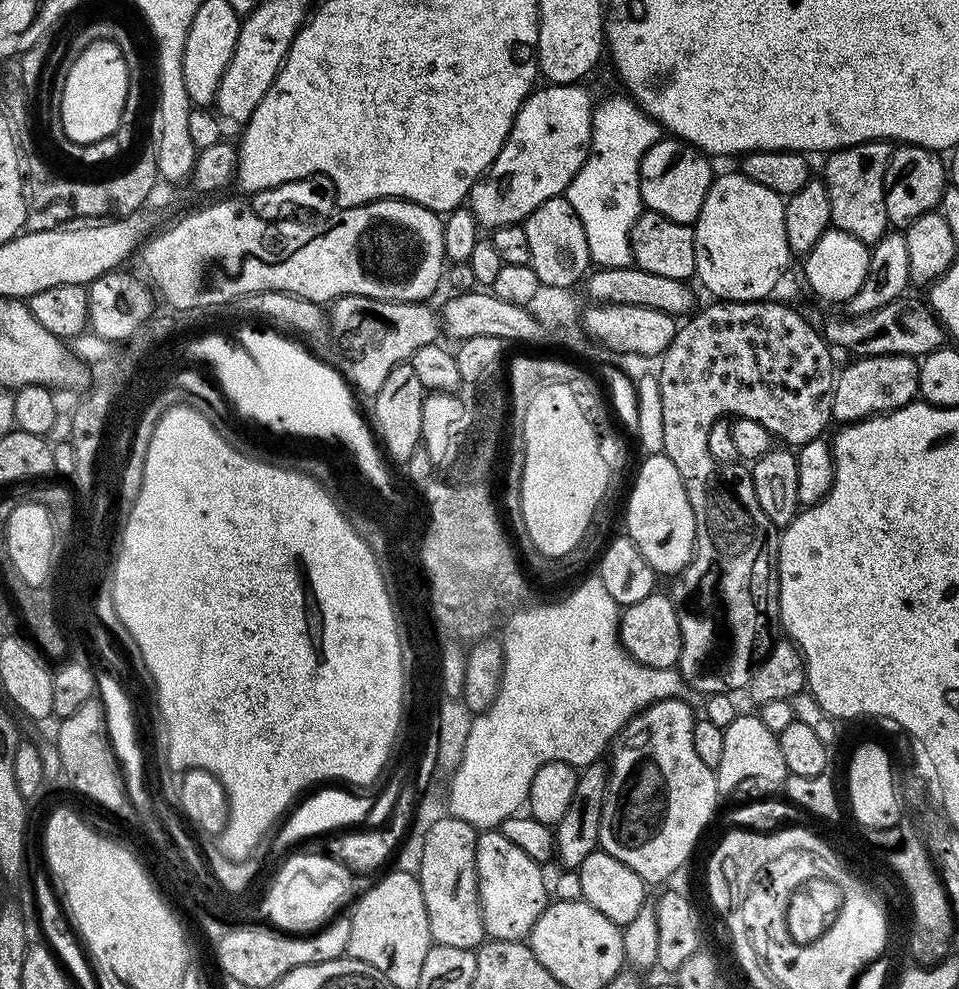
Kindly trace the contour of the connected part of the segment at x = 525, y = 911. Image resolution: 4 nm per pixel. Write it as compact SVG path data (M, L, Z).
M484 830L476 838L476 879L480 889L480 910L485 933L493 940L523 941L531 932L534 922L544 912L550 903L550 888L544 884L544 871L526 853L518 850L510 838L503 836L499 830Z

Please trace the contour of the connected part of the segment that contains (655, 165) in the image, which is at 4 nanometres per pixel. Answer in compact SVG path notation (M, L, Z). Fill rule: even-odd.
M661 138L646 150L641 160L640 188L643 207L679 224L695 225L702 210L702 202L706 202L706 194L714 179L711 163L713 161L693 144L675 138Z

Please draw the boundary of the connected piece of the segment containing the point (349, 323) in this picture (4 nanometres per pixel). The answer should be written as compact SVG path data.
M341 296L331 305L331 308L333 307L332 312L330 308L332 340L336 343L341 358L345 360L342 375L361 397L364 395L367 398L373 398L382 389L386 376L394 370L396 364L411 361L412 355L420 347L435 344L441 339L439 336L442 336L442 320L437 309L435 312L430 305L431 303L428 302L419 304L386 302L385 300L375 300L365 296Z

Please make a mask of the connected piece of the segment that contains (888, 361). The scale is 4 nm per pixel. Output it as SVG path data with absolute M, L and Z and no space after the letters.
M861 355L856 359L860 360L835 373L831 419L837 425L855 424L857 420L891 412L893 408L901 408L917 399L916 379L920 366L913 357Z

